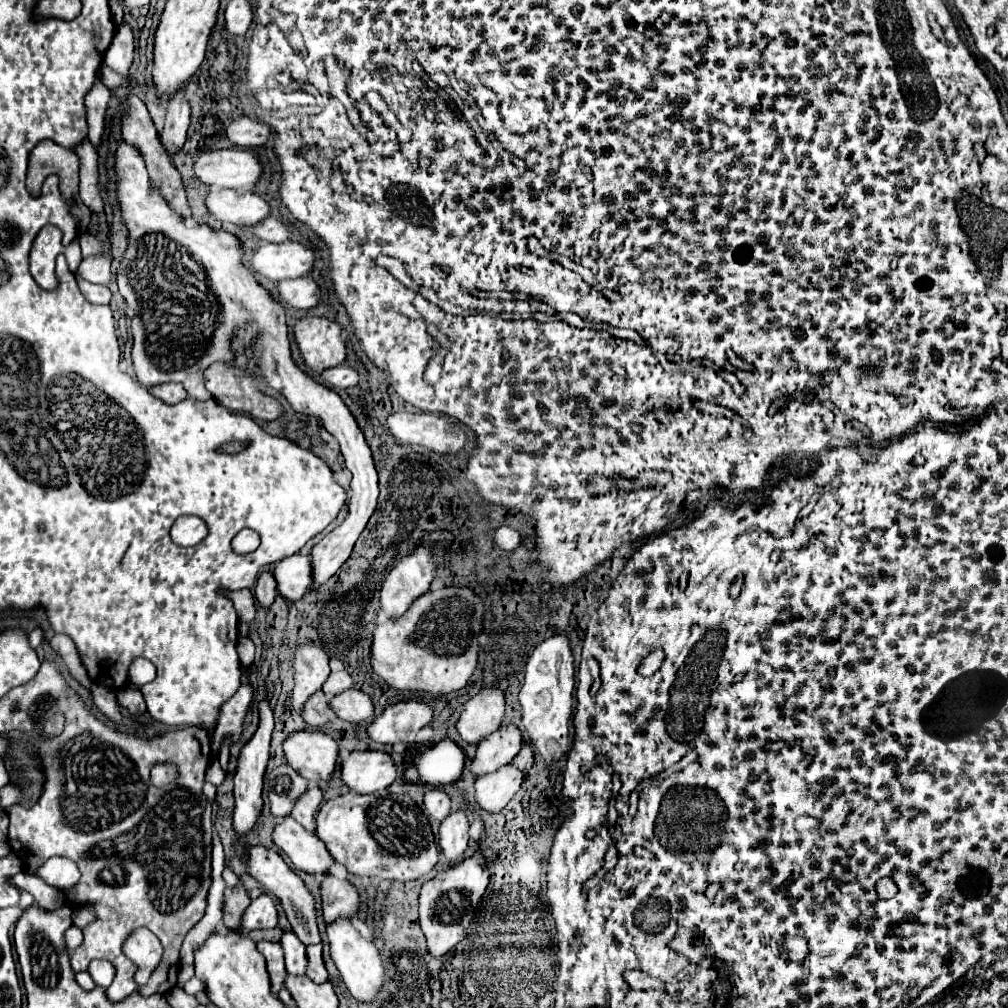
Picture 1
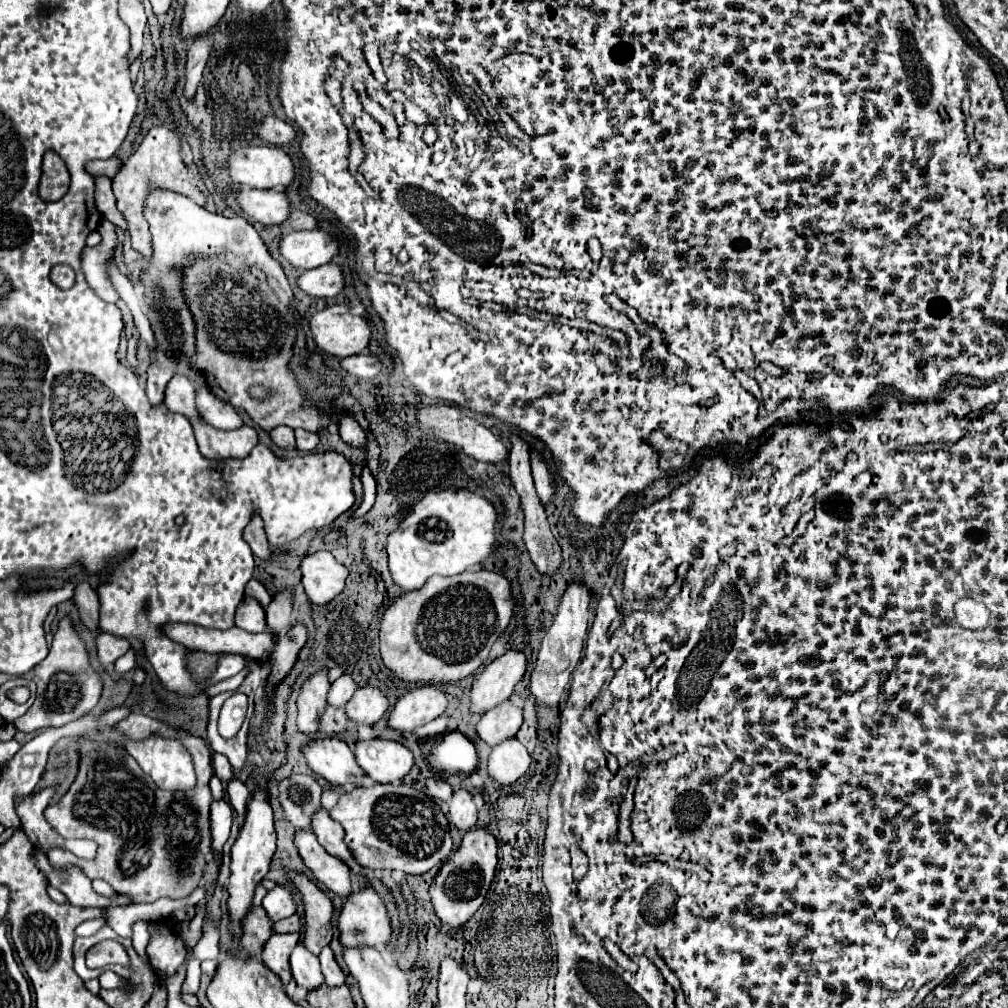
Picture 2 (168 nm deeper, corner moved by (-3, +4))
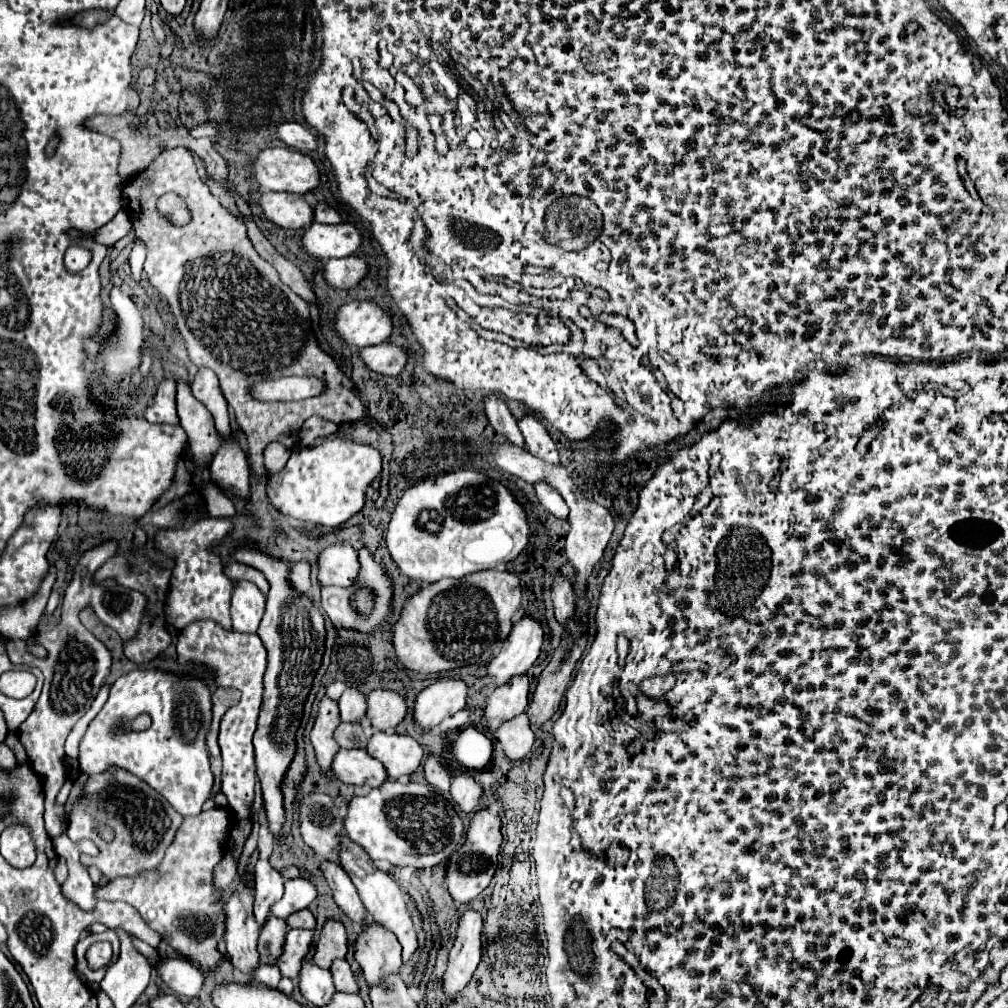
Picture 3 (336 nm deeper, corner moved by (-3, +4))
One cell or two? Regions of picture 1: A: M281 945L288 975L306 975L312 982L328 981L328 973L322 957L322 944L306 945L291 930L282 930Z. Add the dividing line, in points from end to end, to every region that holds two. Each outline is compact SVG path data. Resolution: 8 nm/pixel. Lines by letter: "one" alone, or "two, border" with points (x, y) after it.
A: two, border (306, 945), (307, 964), (304, 970), (305, 974)

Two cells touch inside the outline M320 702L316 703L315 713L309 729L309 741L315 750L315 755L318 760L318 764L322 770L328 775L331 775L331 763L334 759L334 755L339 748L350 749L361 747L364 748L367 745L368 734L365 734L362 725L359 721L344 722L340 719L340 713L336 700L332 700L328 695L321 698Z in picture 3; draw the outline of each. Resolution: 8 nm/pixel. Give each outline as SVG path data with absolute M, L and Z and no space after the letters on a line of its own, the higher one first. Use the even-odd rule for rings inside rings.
M328 695L321 698L316 703L315 713L309 729L309 741L315 750L318 764L322 770L331 775L331 763L336 751L341 748L334 740L333 733L340 724L340 713L336 700L332 700Z
M359 721L344 722L336 726L333 733L334 740L344 749L367 745L368 734L365 734Z

